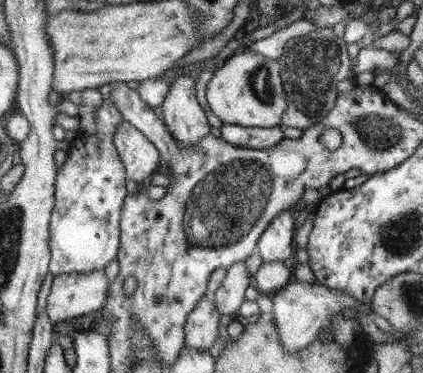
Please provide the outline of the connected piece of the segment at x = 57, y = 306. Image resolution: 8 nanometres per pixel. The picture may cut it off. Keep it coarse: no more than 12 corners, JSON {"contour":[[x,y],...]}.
{"contour":[[104,271],[55,276],[53,325],[101,311]]}

